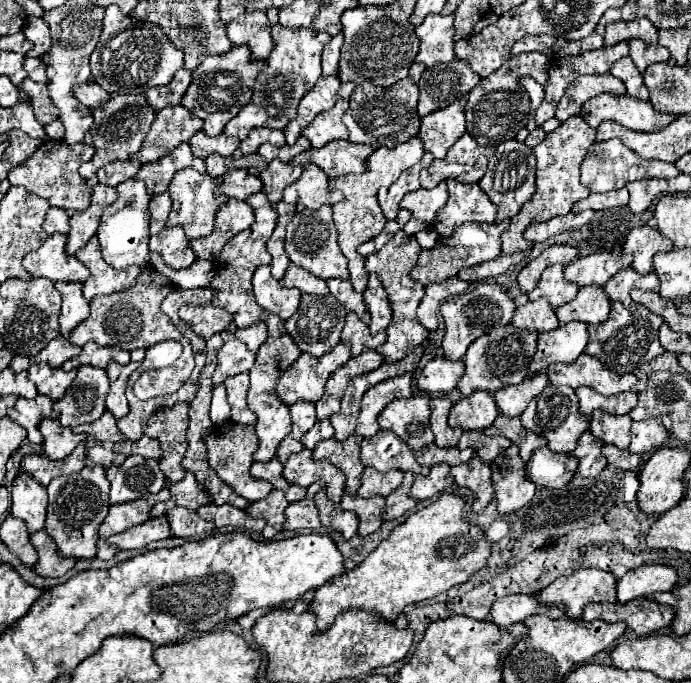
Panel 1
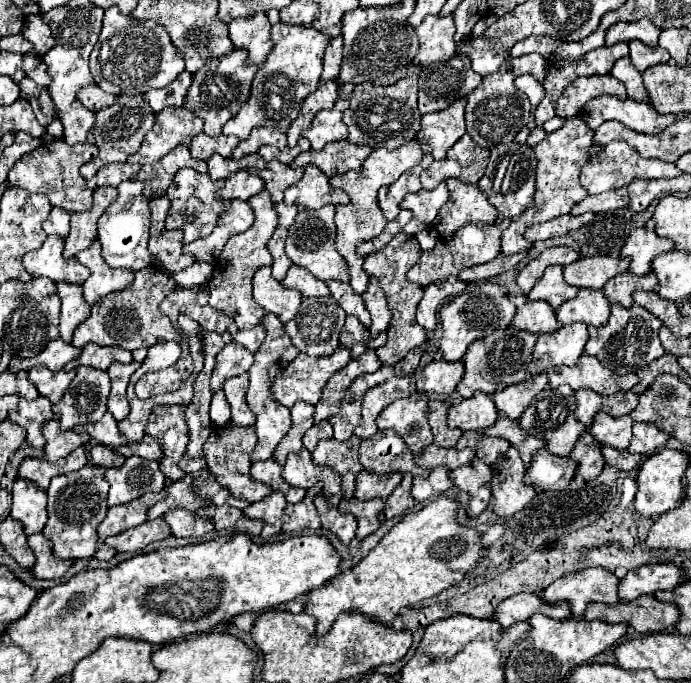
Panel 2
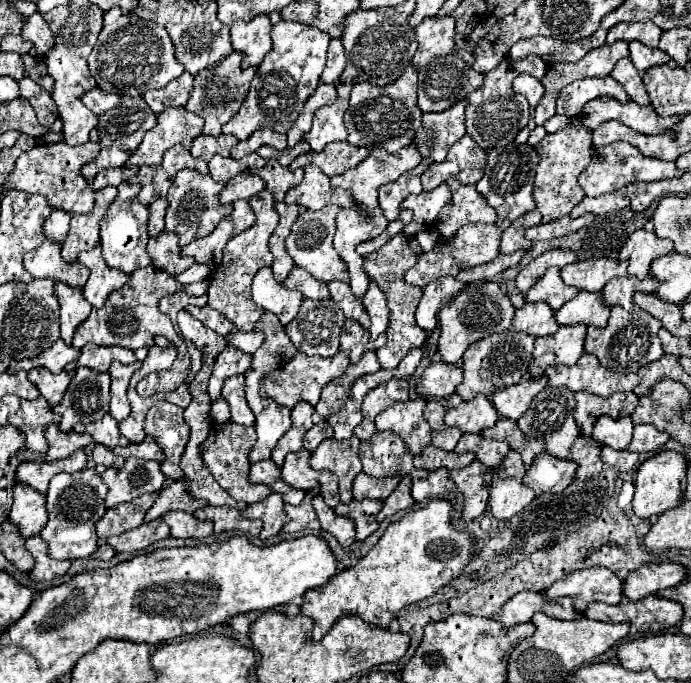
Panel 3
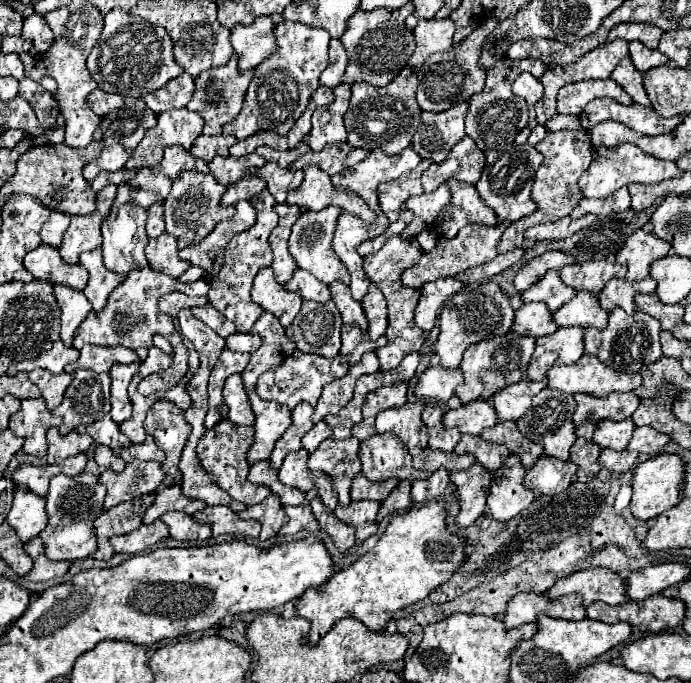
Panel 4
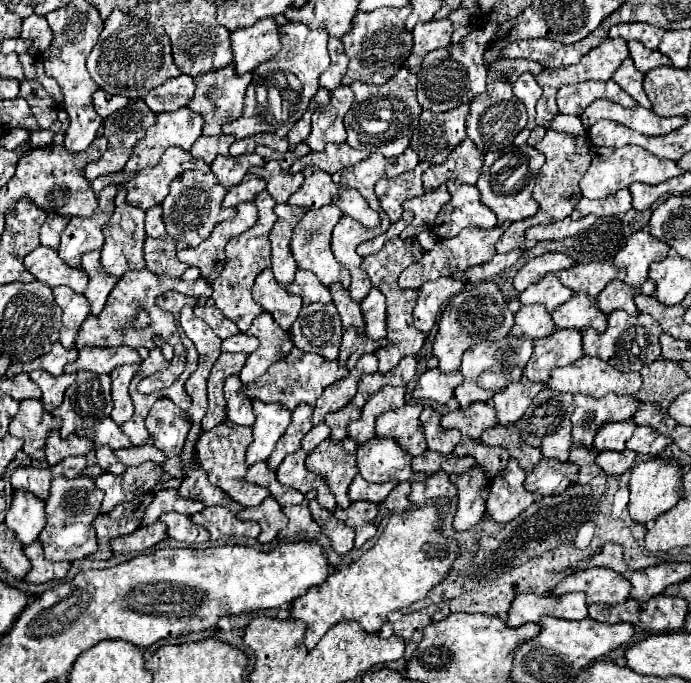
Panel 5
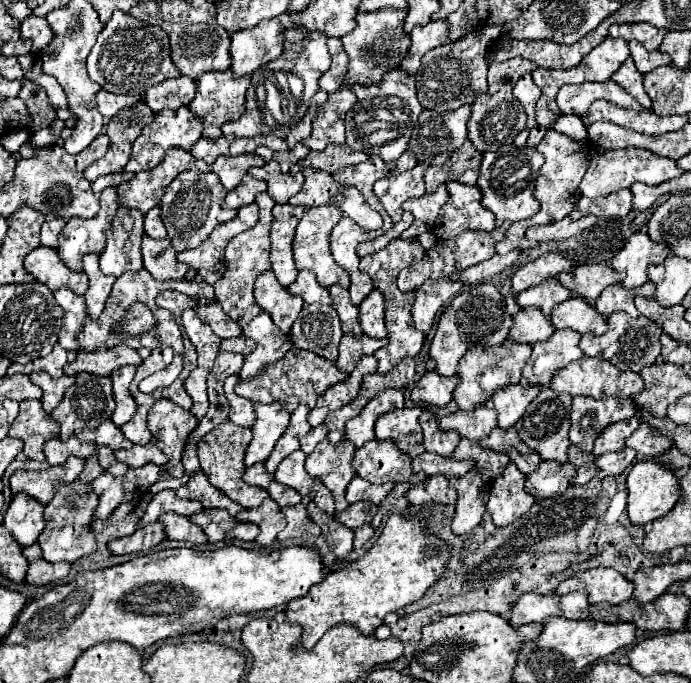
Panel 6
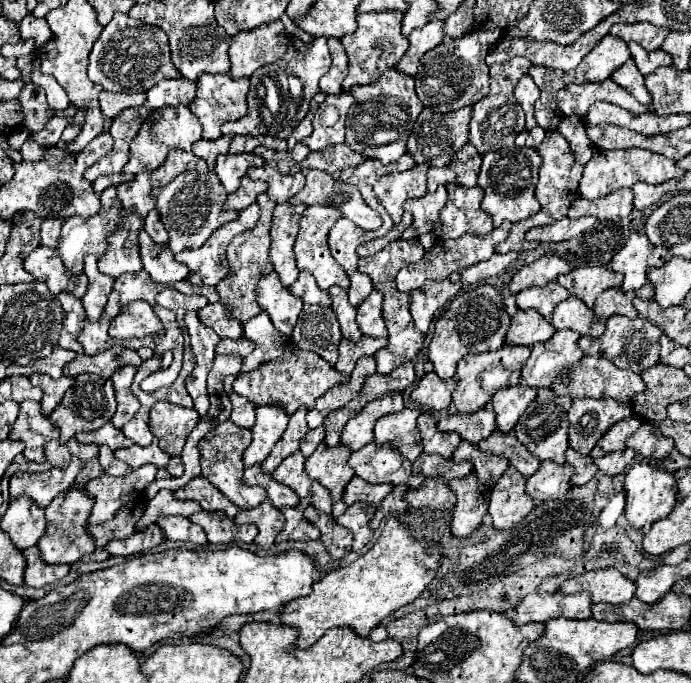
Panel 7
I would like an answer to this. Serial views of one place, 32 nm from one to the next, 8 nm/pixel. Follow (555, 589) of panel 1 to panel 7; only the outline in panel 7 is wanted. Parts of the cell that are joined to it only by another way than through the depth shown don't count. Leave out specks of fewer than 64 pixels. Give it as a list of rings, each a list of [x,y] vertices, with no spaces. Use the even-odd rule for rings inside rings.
[[[602,568],[574,576],[560,588],[562,594],[576,594],[582,590],[592,594],[592,602],[624,604],[634,598],[636,584],[620,574],[616,568]]]

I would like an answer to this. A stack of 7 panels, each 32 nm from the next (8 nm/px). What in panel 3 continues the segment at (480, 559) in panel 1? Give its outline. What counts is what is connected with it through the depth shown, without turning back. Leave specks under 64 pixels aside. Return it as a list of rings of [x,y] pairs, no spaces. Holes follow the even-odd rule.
[[[430,500],[426,506],[406,512],[404,516],[400,516],[386,528],[386,534],[378,540],[378,544],[364,558],[360,558],[352,568],[338,572],[324,586],[312,588],[302,596],[300,612],[304,616],[312,616],[312,620],[314,620],[312,640],[318,642],[332,628],[332,624],[342,616],[358,616],[358,618],[366,620],[366,624],[370,624],[370,626],[388,628],[390,620],[396,616],[398,610],[432,596],[438,588],[442,588],[450,580],[458,578],[462,574],[462,568],[472,560],[474,548],[476,546],[472,544],[472,538],[466,532],[452,528],[448,500]]]

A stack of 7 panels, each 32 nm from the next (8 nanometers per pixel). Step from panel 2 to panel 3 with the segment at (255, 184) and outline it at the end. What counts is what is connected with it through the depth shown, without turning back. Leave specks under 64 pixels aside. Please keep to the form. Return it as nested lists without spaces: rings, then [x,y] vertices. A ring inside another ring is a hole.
[[[242,172],[240,176],[236,176],[234,180],[230,180],[226,184],[226,188],[222,190],[220,200],[222,200],[222,204],[232,204],[232,202],[236,202],[240,198],[248,200],[248,198],[256,196],[258,192],[262,192],[264,188],[266,188],[266,184],[264,184],[264,180],[260,176],[250,174],[250,172]]]

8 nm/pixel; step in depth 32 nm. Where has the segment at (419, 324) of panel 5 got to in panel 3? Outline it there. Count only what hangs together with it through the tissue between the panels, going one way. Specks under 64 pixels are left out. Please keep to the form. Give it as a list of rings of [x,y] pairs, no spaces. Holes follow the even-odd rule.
[[[452,276],[444,278],[444,280],[436,280],[430,282],[428,286],[422,288],[422,298],[416,310],[416,322],[422,330],[432,332],[438,324],[438,312],[444,306],[444,302],[452,296],[456,296],[458,292],[462,292],[464,284]]]

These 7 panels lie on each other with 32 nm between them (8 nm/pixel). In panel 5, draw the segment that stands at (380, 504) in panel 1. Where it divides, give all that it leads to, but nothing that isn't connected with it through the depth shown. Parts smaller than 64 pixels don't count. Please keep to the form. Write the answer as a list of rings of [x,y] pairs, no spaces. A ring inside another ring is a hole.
[[[352,502],[346,510],[336,508],[334,512],[334,516],[340,522],[344,522],[356,532],[356,540],[354,540],[356,548],[360,548],[366,540],[370,540],[376,534],[376,526],[372,522],[376,514],[378,514],[378,506],[372,502]]]

